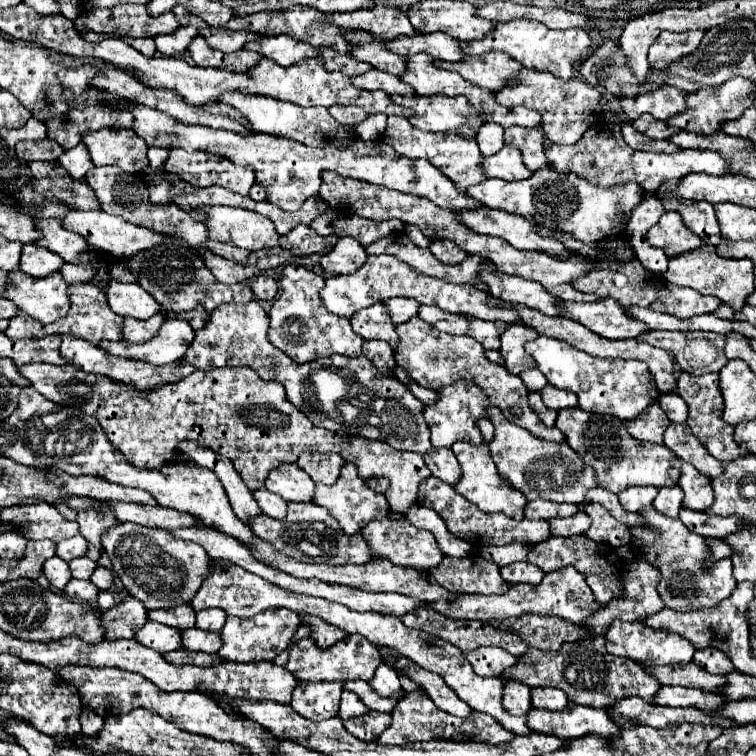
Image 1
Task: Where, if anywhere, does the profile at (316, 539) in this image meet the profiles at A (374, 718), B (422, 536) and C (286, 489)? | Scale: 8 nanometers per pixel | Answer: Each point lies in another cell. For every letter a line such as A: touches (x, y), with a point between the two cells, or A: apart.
A: apart
B: touches (367, 544)
C: touches (300, 501)

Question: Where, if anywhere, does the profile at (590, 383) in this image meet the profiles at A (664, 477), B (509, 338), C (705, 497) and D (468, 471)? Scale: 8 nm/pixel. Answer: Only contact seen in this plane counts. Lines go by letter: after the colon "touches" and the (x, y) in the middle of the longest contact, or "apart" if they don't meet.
A: touches (600, 413)
B: touches (528, 353)
C: apart
D: apart

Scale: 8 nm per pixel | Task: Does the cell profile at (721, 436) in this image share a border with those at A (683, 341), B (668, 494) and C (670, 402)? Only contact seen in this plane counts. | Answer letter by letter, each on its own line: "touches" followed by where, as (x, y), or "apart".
A: touches (699, 375)
B: apart
C: touches (686, 404)

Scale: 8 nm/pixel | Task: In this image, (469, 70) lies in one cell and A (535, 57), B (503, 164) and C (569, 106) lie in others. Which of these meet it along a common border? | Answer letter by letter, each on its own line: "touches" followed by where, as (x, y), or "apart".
A: touches (494, 51)
B: apart
C: touches (509, 80)

